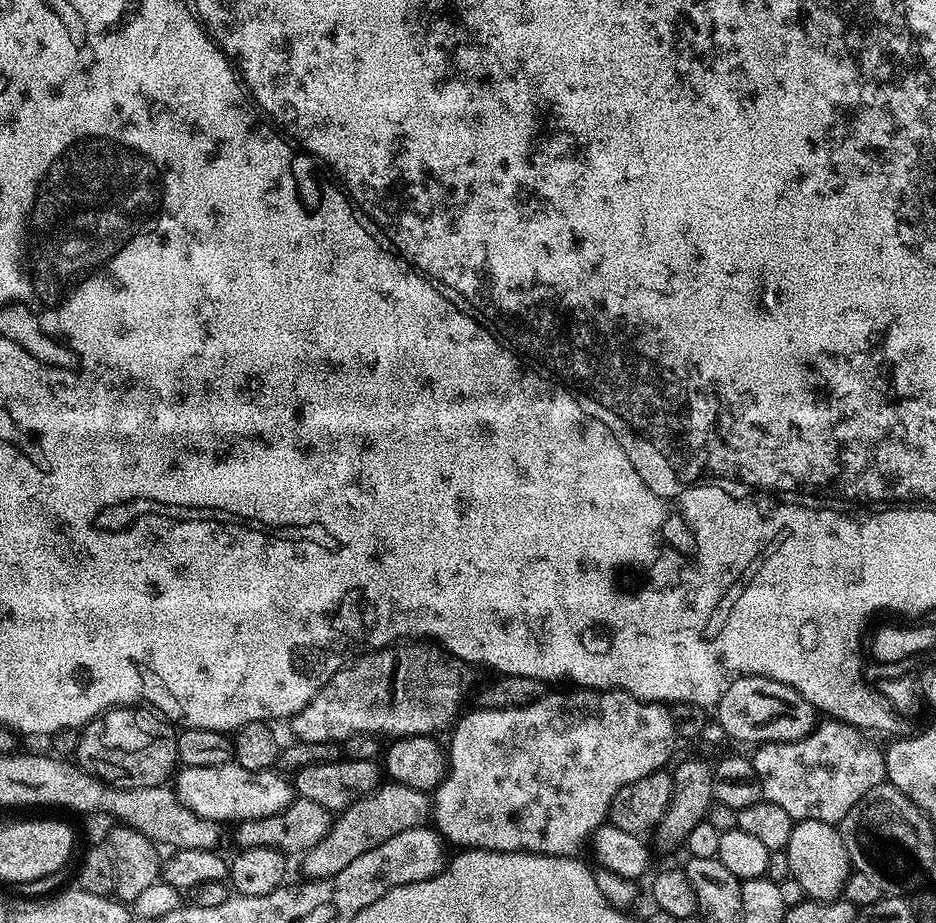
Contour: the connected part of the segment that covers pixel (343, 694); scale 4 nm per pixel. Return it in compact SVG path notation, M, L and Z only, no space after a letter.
M397 642L387 648L378 648L339 668L318 690L316 697L296 716L291 717L292 732L302 744L336 744L359 732L377 738L402 736L432 736L443 728L451 729L461 715L460 703L468 684L455 672L457 661L436 642Z

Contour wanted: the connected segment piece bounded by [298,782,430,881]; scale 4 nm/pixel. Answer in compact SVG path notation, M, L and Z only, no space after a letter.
M395 782L381 783L375 792L356 800L350 807L339 813L333 823L332 831L306 853L299 857L300 868L309 881L325 880L341 870L346 870L354 858L366 854L366 850L374 850L374 846L382 846L386 838L394 838L394 834L402 834L402 830L410 830L427 825L430 820L429 793L419 792L405 784Z

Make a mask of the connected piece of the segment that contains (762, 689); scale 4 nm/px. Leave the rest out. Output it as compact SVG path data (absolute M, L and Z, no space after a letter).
M738 676L715 705L714 720L721 724L728 738L759 746L785 744L808 736L818 723L818 713L816 707L806 702L806 698L802 698L802 694L798 694L790 684L765 676Z

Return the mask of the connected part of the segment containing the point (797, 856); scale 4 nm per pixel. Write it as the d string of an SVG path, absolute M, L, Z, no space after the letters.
M817 820L793 823L786 851L790 858L791 879L802 886L807 899L838 900L843 897L846 882L854 871L854 860L846 850L846 842L841 838L837 825Z

